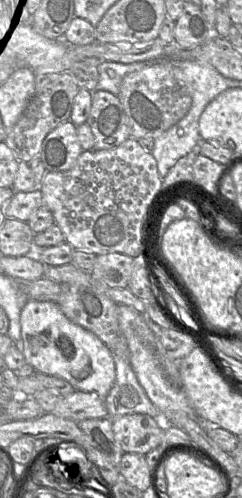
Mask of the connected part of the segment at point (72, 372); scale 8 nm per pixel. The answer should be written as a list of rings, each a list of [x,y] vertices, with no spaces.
[[[28,301],[20,313],[21,338],[17,343],[24,359],[36,372],[67,381],[76,391],[106,397],[116,379],[112,348],[94,333],[70,321],[55,301]]]

